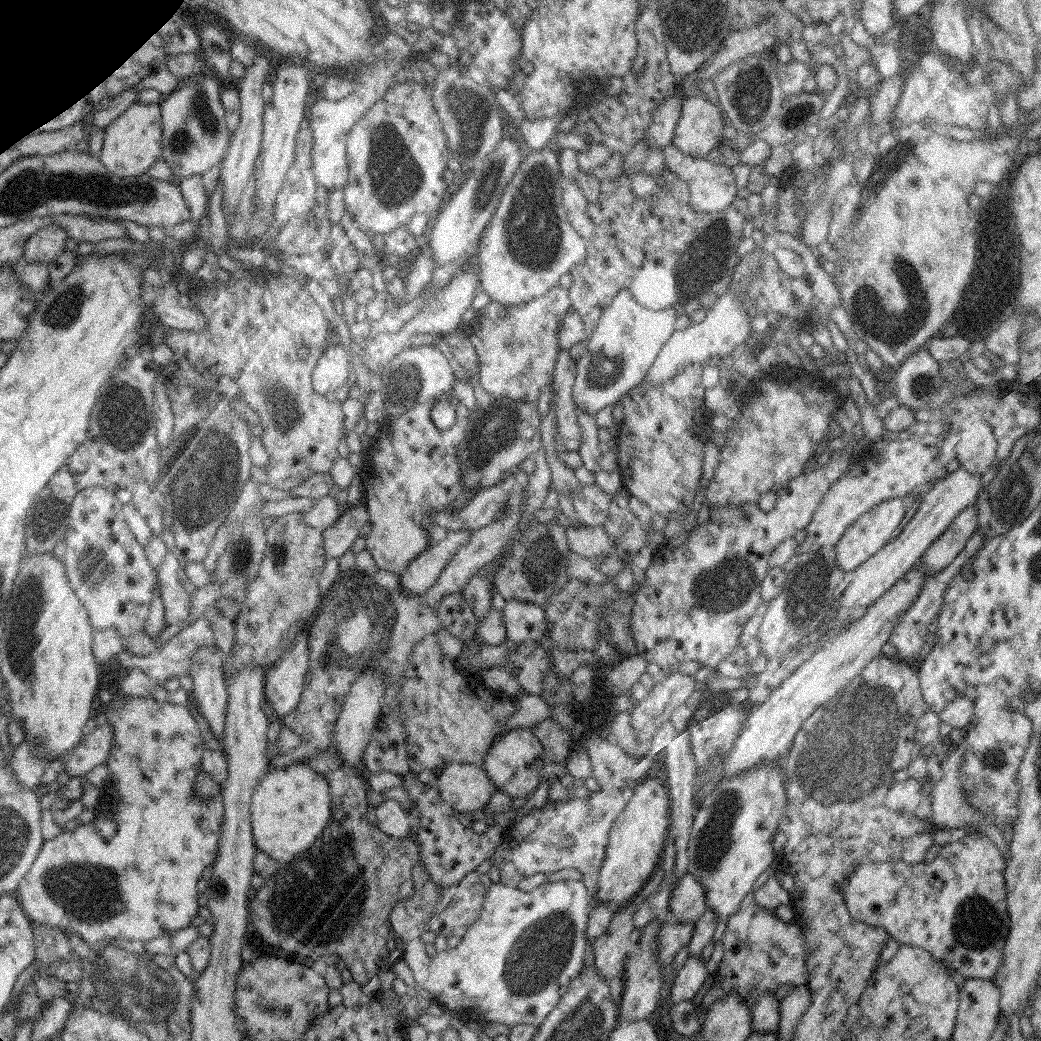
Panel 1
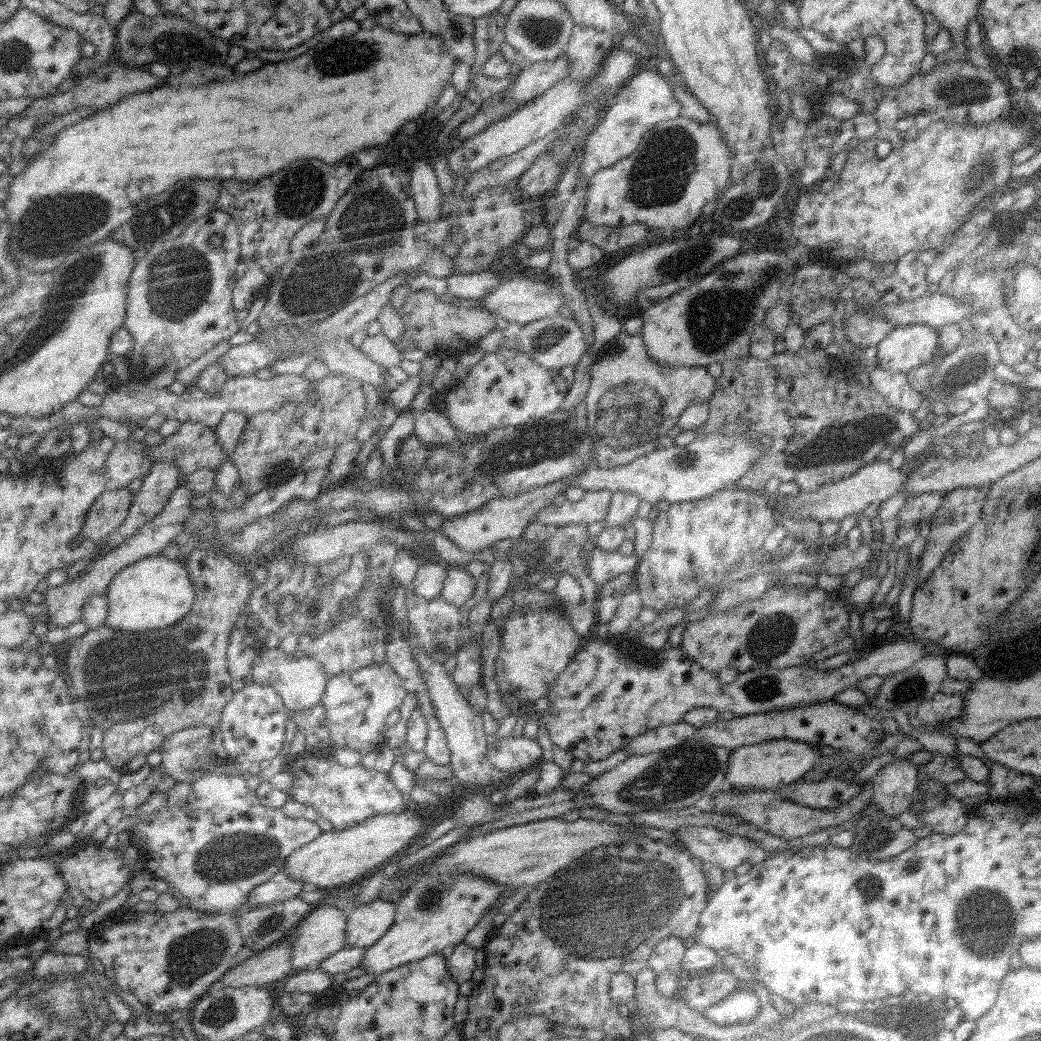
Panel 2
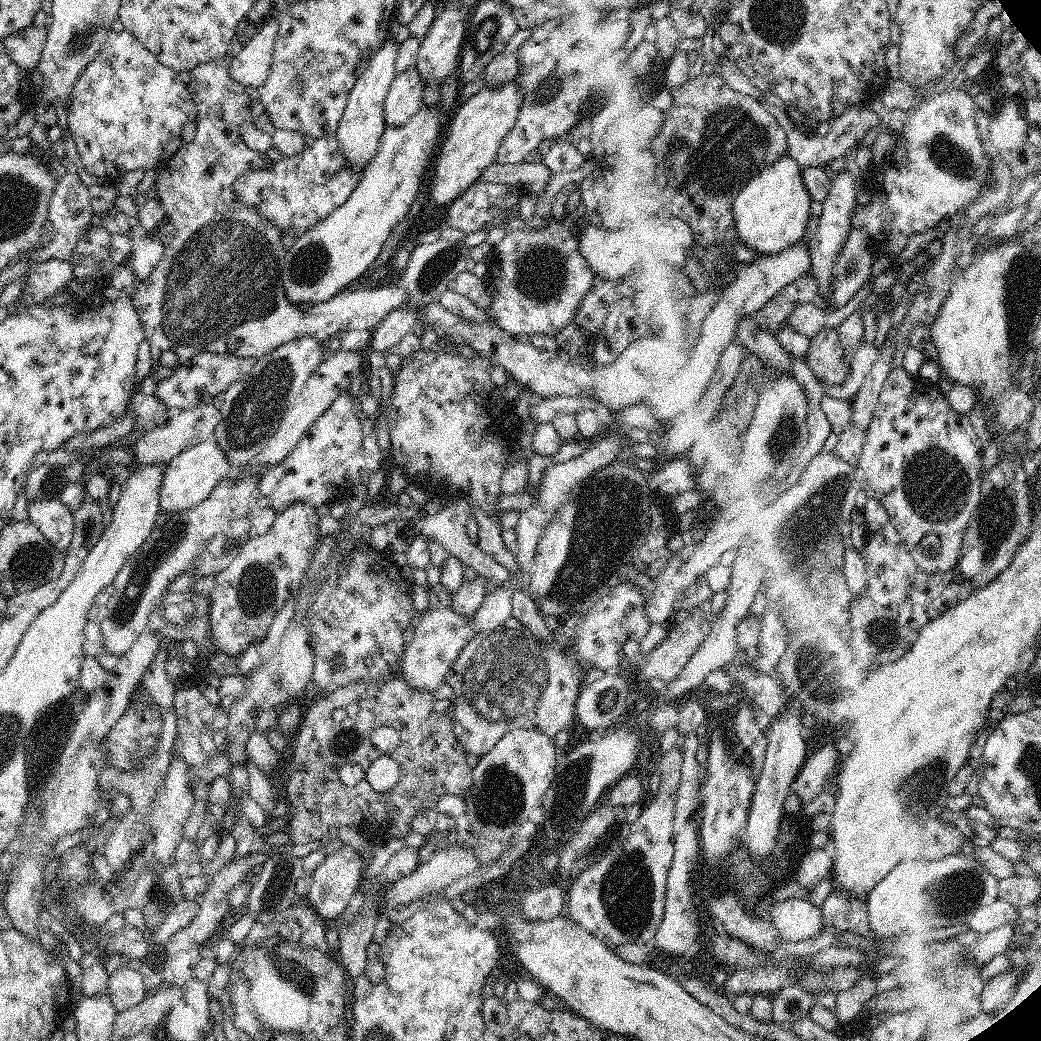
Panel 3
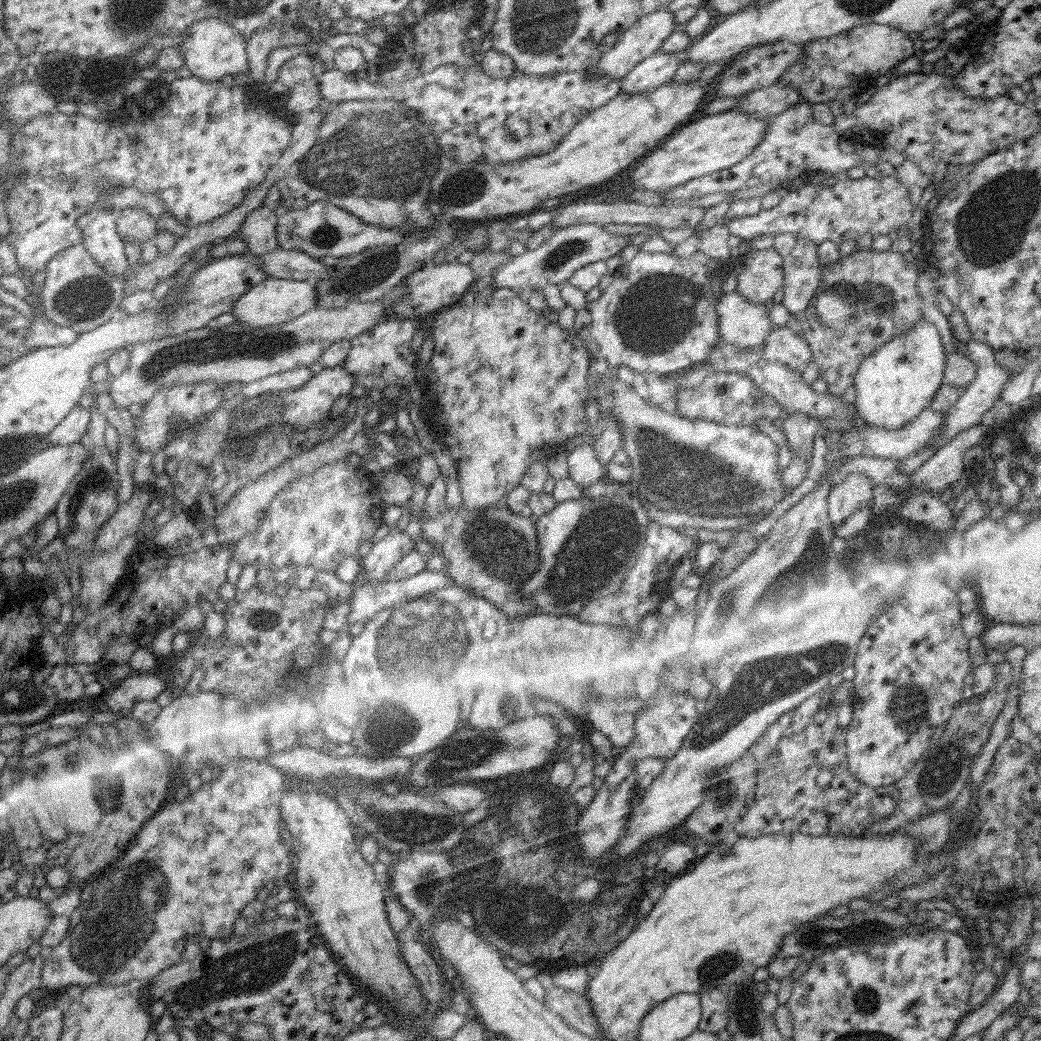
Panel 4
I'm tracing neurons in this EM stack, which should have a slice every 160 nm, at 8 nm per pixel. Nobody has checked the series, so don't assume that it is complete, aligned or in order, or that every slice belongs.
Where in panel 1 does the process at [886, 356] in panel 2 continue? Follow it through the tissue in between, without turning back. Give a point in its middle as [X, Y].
[702, 124]

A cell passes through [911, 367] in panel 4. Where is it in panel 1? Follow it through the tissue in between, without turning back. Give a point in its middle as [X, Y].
[290, 808]

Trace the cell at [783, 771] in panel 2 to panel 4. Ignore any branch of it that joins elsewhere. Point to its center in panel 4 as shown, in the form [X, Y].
[272, 301]

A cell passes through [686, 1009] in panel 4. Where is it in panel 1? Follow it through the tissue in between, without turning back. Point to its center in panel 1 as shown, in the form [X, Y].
[133, 141]

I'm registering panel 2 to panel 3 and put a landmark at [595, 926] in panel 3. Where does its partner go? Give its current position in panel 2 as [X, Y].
[707, 163]

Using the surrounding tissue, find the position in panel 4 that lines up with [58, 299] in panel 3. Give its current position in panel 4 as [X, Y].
[227, 87]

